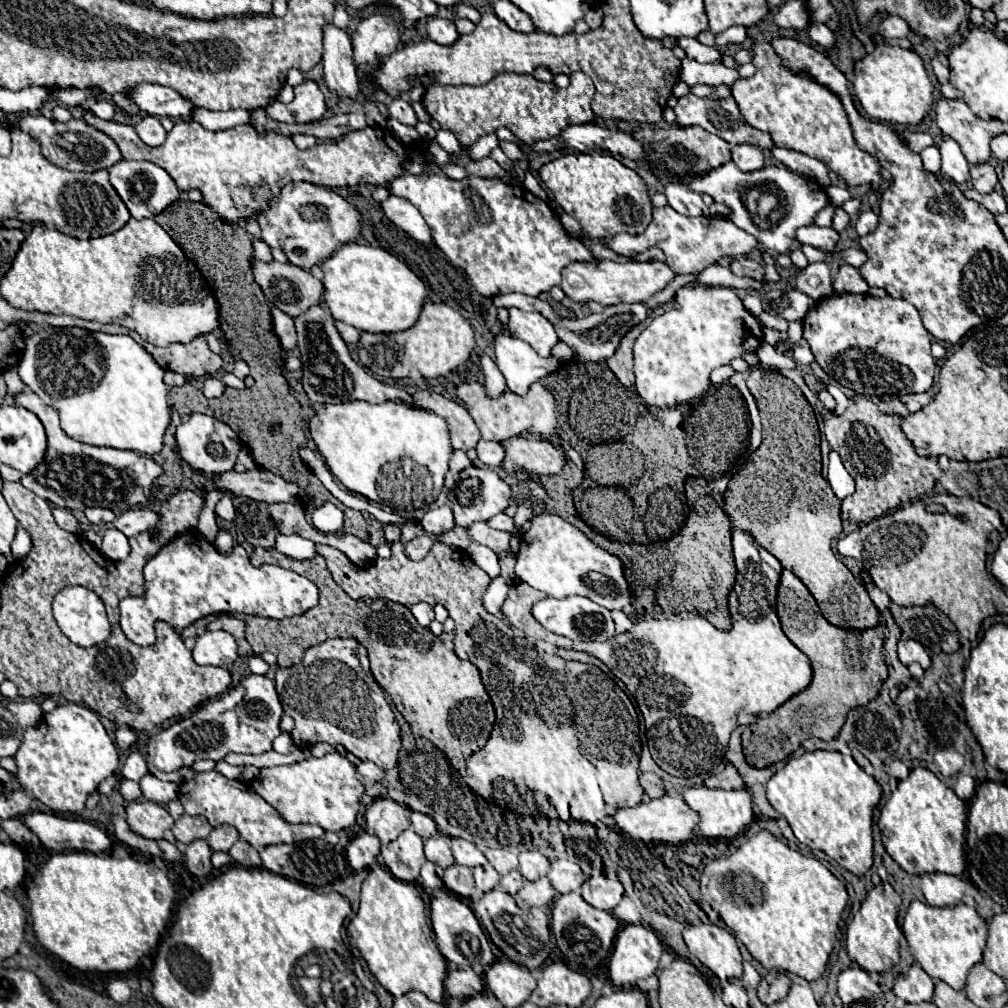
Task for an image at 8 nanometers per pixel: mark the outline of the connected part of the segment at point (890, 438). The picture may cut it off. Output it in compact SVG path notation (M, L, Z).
M860 395L842 417L834 417L832 411L828 411L824 417L826 439L830 447L840 453L846 471L856 481L854 495L842 501L842 513L852 523L866 523L878 519L886 511L930 493L940 479L942 471L938 467L938 461L934 457L916 455L912 443L902 433L902 417L882 415L870 397Z

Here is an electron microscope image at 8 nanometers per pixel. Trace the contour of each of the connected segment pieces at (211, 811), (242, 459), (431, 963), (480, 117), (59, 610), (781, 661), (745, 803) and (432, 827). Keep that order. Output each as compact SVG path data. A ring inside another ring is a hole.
M218 771L198 773L194 779L180 785L180 801L184 805L184 813L188 815L204 815L212 827L232 825L238 829L240 837L248 841L252 847L266 847L274 843L300 843L306 839L322 839L324 829L318 825L292 825L286 823L274 807L270 807L250 785L242 781L230 781Z
M242 447L242 449L240 449L240 455L238 455L238 459L236 459L236 467L234 467L234 469L236 469L236 471L248 471L248 469L252 469L252 467L256 467L252 455L250 455L248 447Z
M382 865L372 867L362 883L360 909L354 917L354 927L352 921L348 923L348 935L352 935L352 929L354 945L368 963L368 969L376 981L386 991L390 991L394 997L400 997L408 991L420 991L430 1001L442 1001L446 959L440 955L434 943L428 911L416 885L392 877L392 873Z
M580 71L570 77L570 85L566 89L560 89L554 83L542 83L532 75L500 73L482 87L432 83L426 87L422 103L428 115L436 119L442 129L452 131L458 141L468 147L476 143L478 137L494 133L498 127L510 129L524 143L534 143L558 137L568 125L594 123L596 115L590 109L592 95L594 83Z
M66 587L54 597L54 619L60 631L80 647L92 647L110 637L108 615L100 597L86 587Z
M744 531L732 533L732 545L734 545L734 561L738 575L728 601L732 617L730 631L720 631L710 621L696 615L692 619L680 619L680 621L644 619L636 622L632 631L614 635L612 639L604 642L572 641L544 629L534 619L531 613L532 605L544 599L546 595L542 591L536 591L528 583L514 583L510 587L508 597L502 605L502 613L510 621L510 625L520 629L525 636L546 641L559 648L586 651L588 655L600 659L634 695L646 723L646 737L652 759L662 771L674 777L690 777L692 765L704 771L712 771L724 759L730 733L738 727L738 715L772 713L790 697L804 691L812 681L812 667L808 663L808 657L802 651L796 651L792 643L788 643L788 637L780 629L780 621L776 615L776 589L782 571L780 561L774 555L770 555L766 549L758 547L756 541Z
M690 787L684 791L684 801L700 813L700 827L698 835L702 837L736 837L746 825L754 819L754 803L752 803L752 791L748 787L736 789L736 791L724 791L724 789L708 789L708 787Z
M412 811L410 821L412 821L414 831L416 831L422 839L428 839L428 837L436 837L436 835L438 835L438 829L436 829L436 823L432 823L432 817L420 815L418 811Z

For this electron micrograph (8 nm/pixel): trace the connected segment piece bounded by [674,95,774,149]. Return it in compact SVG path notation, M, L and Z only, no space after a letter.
M686 95L686 97L680 97L678 99L678 105L674 107L674 113L676 113L676 123L682 125L682 127L690 127L690 125L698 125L718 137L722 137L724 141L728 141L730 145L740 145L740 143L750 143L750 145L756 145L760 149L772 149L774 143L770 139L768 133L762 133L758 129L752 129L740 115L738 111L738 105L734 103L732 95L726 97L726 99L720 99L720 101L712 101L712 99L702 99L702 97L696 97L696 95Z

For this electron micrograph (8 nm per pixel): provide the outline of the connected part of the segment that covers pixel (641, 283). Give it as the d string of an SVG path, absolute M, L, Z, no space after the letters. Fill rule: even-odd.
M598 261L598 263L570 263L562 271L562 291L566 297L578 303L596 301L600 305L616 305L616 303L642 303L654 293L662 291L674 273L662 261L648 263L614 263L614 261Z

